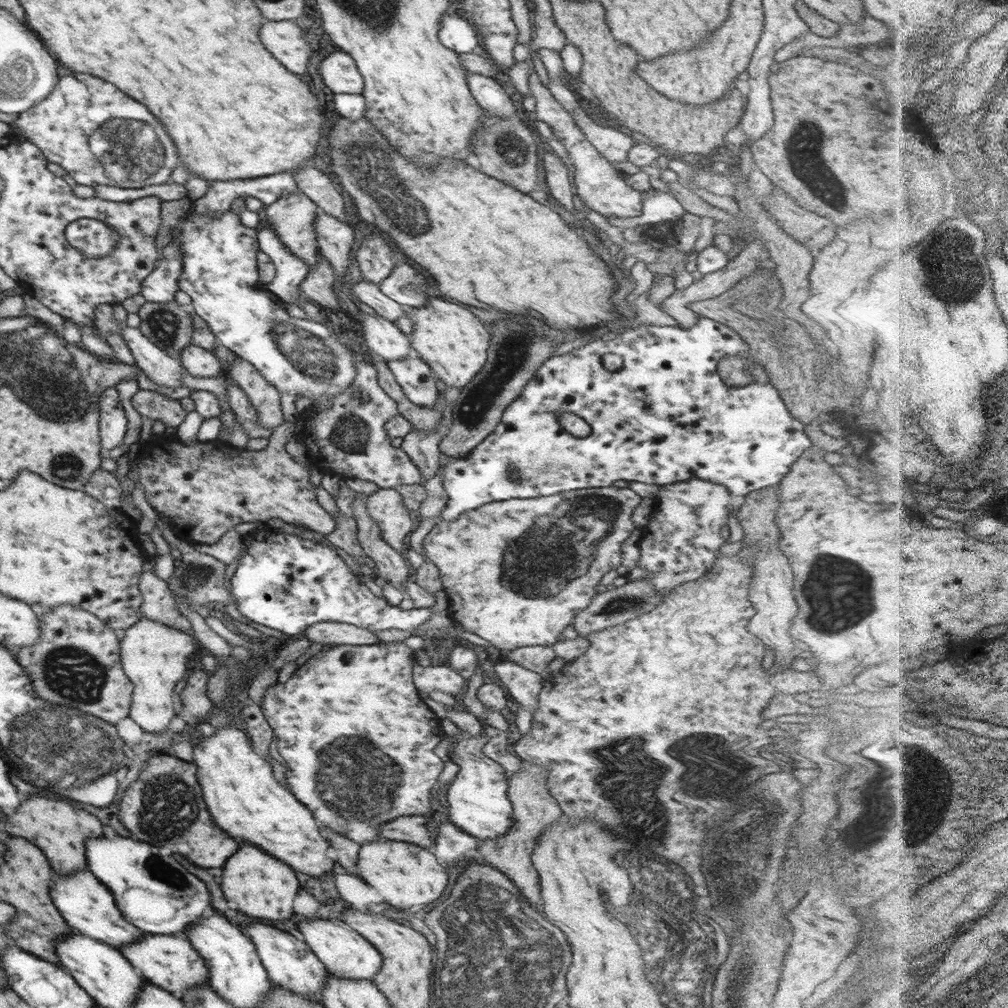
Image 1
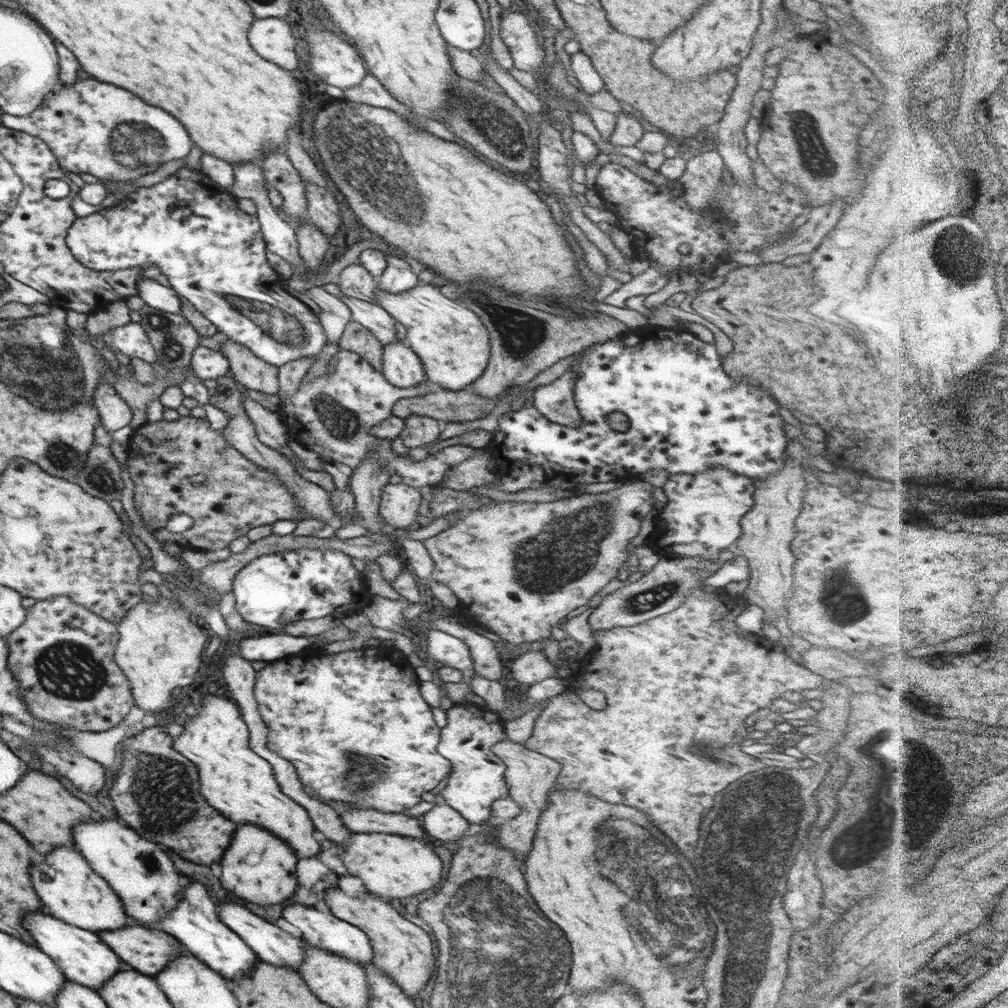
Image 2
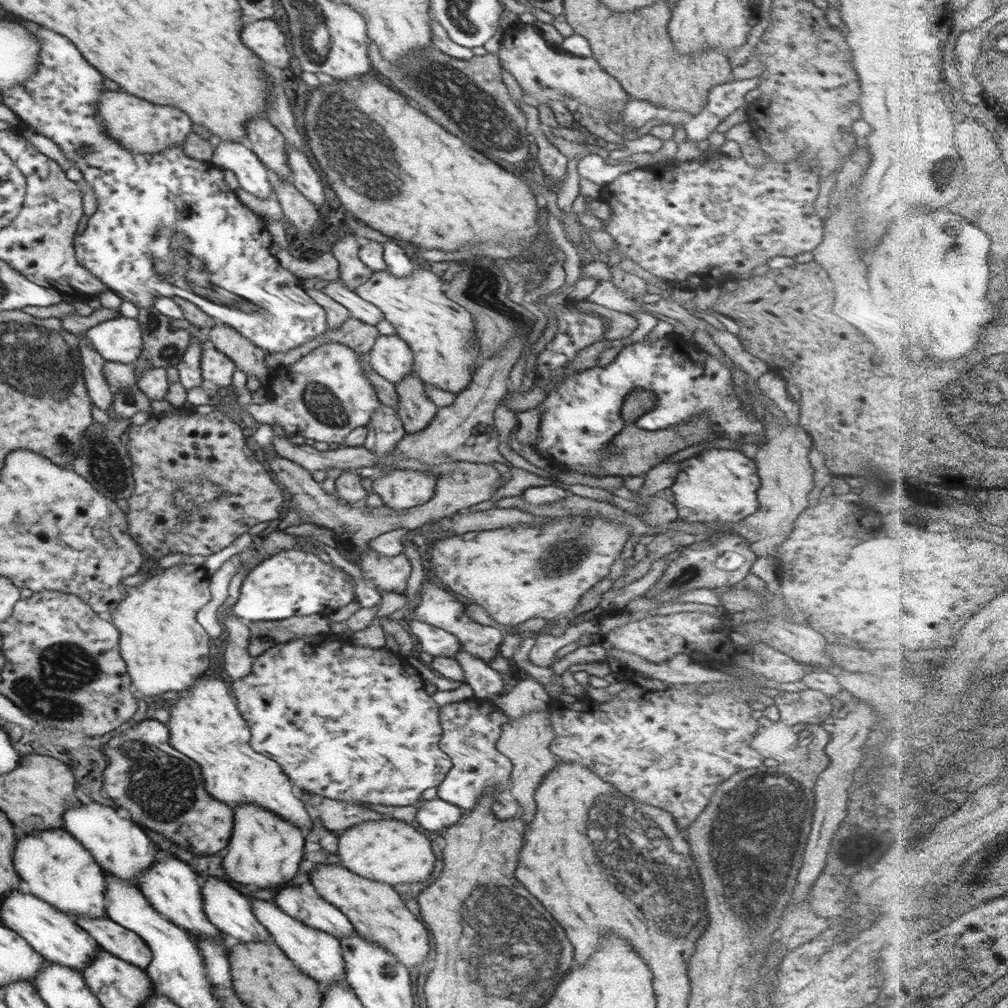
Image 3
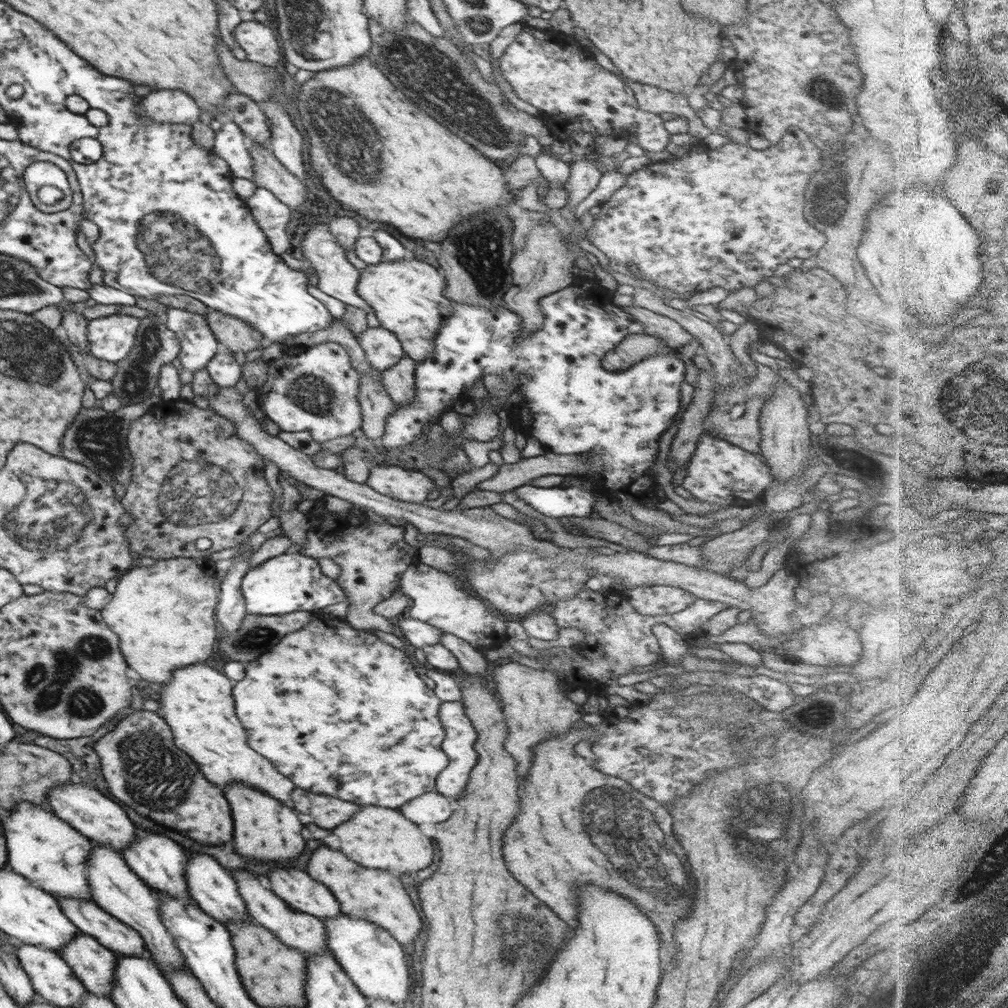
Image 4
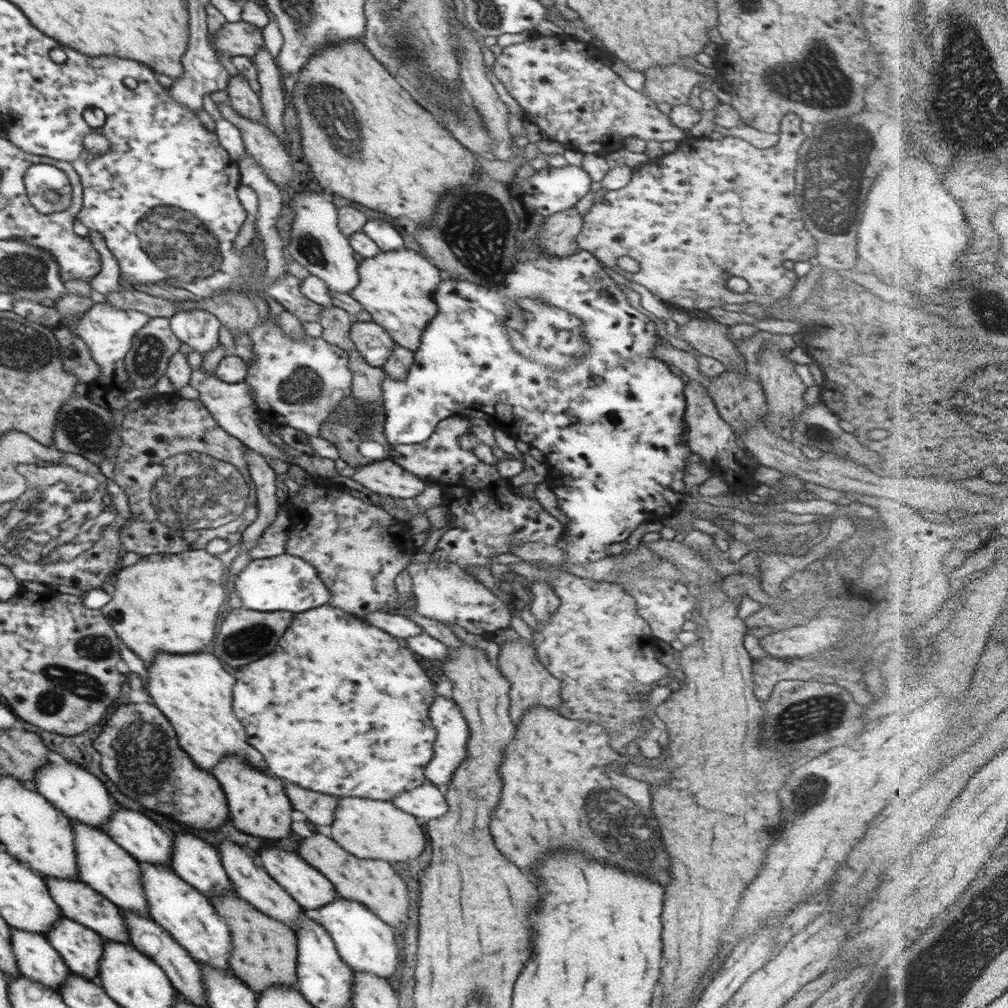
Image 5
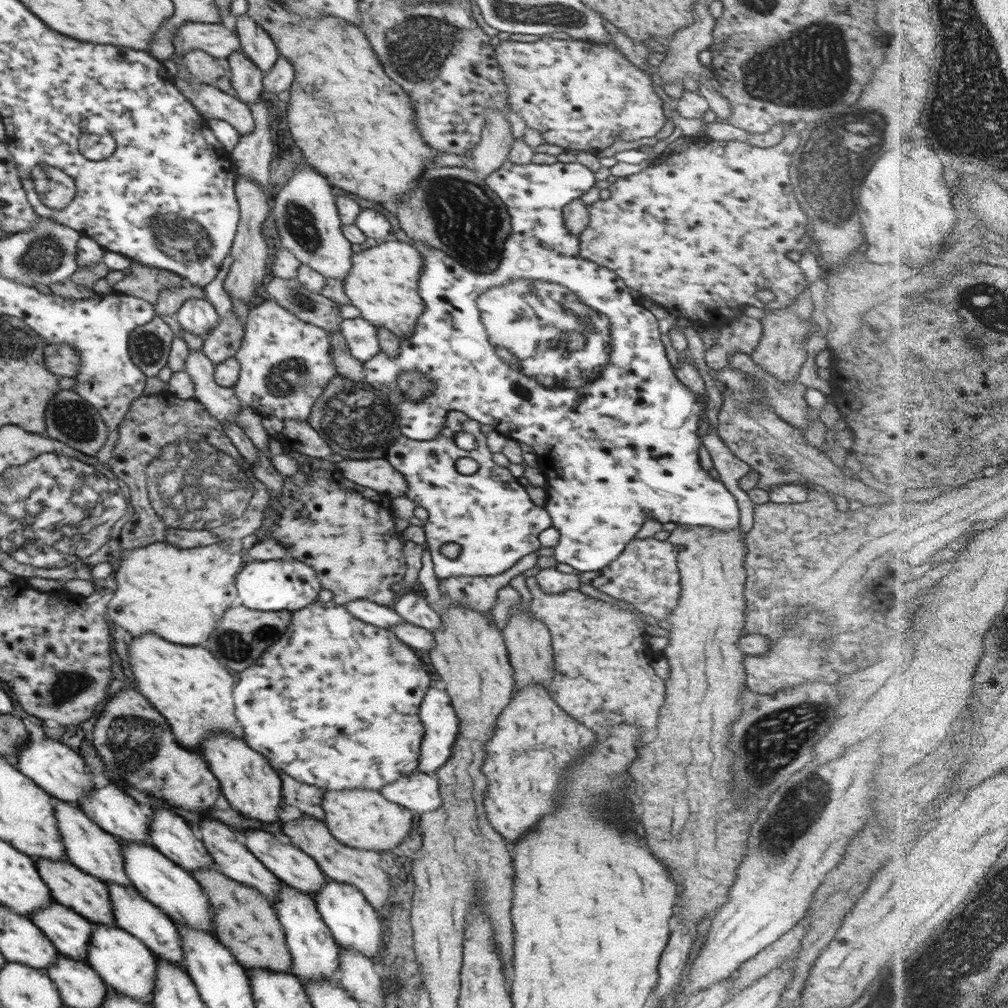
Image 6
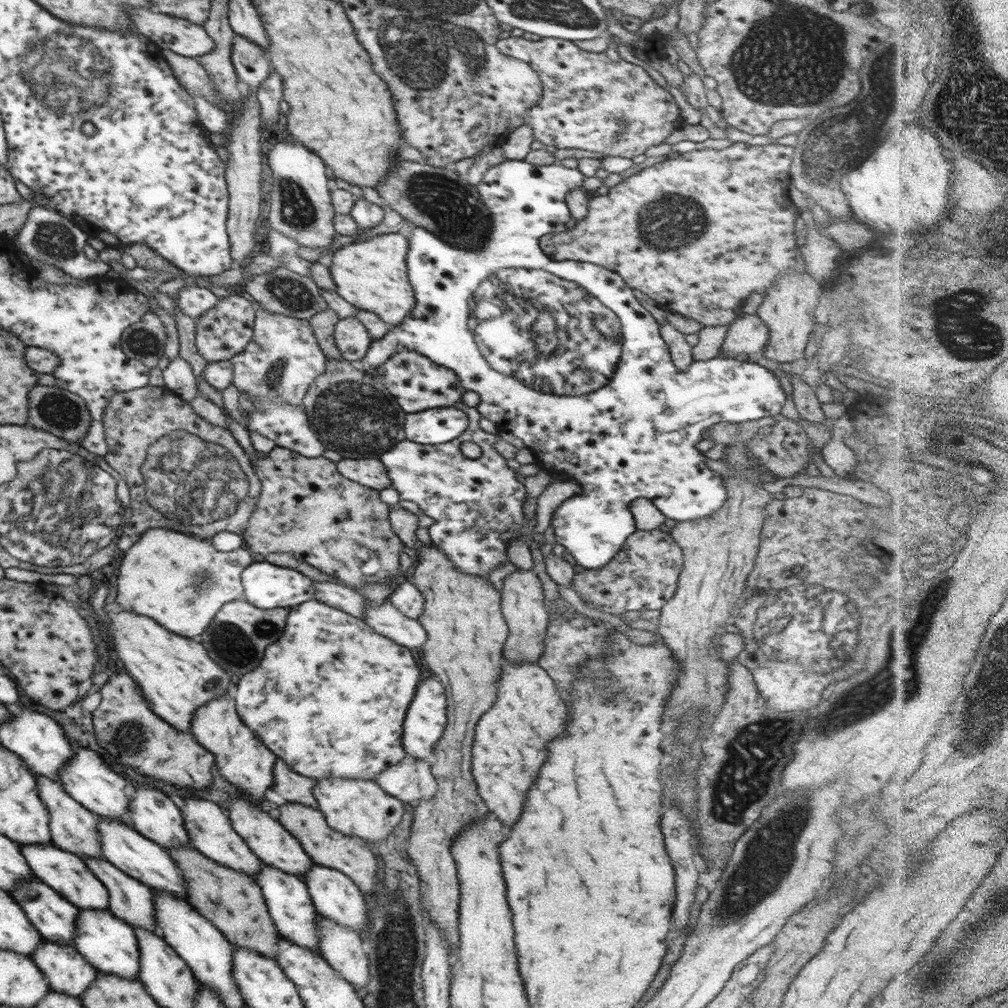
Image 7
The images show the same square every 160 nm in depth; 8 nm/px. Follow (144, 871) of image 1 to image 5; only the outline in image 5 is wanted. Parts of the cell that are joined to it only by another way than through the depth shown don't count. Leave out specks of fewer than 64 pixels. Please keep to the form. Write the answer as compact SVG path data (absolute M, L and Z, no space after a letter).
M46 764L35 772L33 787L49 800L58 810L61 810L70 820L84 823L100 829L114 812L115 801L105 787L105 784L78 764Z

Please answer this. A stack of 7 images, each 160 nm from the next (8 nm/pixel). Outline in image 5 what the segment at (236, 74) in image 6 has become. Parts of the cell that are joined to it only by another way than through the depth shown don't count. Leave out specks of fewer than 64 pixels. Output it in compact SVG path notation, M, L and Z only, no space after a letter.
M242 75L230 78L227 84L229 102L235 111L243 117L256 122L263 120L263 108L259 95L251 90L250 84Z

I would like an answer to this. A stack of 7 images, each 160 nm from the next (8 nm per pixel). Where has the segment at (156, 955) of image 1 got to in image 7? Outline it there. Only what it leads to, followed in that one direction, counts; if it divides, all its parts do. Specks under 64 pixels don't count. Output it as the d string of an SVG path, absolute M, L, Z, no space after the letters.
M53 843L47 845L21 845L21 853L24 855L31 871L34 872L34 877L42 880L44 884L48 884L50 888L54 888L58 894L62 894L74 906L98 910L106 910L109 908L110 897L108 889L78 855L66 852Z

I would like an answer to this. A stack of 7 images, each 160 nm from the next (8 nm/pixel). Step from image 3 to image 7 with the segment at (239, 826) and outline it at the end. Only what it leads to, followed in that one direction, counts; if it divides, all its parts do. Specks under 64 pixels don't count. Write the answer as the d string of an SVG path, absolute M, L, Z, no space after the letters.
M228 692L218 700L214 702L210 700L194 711L190 733L215 756L219 773L241 792L240 796L269 807L265 801L264 792L273 787L273 768L277 756L264 746L251 728L243 723L237 713L235 702Z

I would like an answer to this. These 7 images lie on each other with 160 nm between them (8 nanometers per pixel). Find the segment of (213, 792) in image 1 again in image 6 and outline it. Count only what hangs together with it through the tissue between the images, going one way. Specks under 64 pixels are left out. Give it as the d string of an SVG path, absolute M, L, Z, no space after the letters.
M146 632L132 637L128 645L131 670L136 689L164 716L176 740L192 750L198 750L204 736L212 733L230 733L244 736L242 726L234 716L234 676L214 660L202 646L184 646Z

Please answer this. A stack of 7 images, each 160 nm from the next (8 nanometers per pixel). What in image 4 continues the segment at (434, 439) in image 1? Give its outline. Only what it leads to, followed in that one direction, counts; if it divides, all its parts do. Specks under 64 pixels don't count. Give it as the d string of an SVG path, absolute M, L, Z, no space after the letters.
M404 355L390 368L381 371L381 382L396 407L407 407L415 399L415 360Z

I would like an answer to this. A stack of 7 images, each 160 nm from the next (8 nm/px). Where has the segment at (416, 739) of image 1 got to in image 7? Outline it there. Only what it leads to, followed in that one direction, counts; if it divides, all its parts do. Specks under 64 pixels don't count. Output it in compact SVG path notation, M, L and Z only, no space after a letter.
M307 600L302 604L288 608L286 630L278 639L276 644L270 644L266 648L266 656L263 656L260 666L248 674L242 676L242 680L236 686L236 710L243 720L243 723L251 728L251 731L269 748L277 757L282 760L290 769L302 776L311 779L364 779L376 780L377 774L389 766L398 764L407 755L402 746L403 724L410 703L414 698L420 678L420 669L410 649L396 644L393 640L374 632L365 621L350 616L350 613L331 607L318 600Z

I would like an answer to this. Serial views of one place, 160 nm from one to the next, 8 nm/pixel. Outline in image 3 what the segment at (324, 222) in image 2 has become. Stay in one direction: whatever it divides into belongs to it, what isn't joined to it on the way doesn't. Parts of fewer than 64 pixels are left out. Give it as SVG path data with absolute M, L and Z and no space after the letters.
M287 146L286 155L295 187L320 209L324 204L324 186L320 174L312 167L311 156L290 146Z

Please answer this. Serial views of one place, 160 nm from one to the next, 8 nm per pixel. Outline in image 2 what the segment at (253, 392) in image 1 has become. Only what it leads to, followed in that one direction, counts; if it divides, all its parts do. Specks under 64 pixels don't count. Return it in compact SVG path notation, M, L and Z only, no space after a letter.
M220 334L221 353L229 360L229 374L243 390L252 389L266 394L277 394L278 368L256 356L243 344L235 343Z

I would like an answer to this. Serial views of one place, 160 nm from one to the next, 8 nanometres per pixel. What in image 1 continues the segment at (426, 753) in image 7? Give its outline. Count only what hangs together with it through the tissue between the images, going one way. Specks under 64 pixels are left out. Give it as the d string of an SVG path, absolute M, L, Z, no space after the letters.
M482 730L478 736L472 736L467 731L461 735L450 737L447 747L451 760L460 766L460 771L445 788L449 806L445 812L452 824L477 839L497 839L505 835L513 825L513 804L507 791L507 776L504 767L484 752L489 747L489 736Z

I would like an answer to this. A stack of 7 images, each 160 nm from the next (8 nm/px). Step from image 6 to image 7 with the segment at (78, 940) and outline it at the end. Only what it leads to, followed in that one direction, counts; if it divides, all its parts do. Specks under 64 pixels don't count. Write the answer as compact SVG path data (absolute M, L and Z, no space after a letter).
M30 877L28 884L38 892L38 897L32 899L26 894L24 887L14 887L11 890L13 899L21 905L29 921L38 929L44 940L58 944L74 942L78 908L58 896L50 886L42 884L39 878Z

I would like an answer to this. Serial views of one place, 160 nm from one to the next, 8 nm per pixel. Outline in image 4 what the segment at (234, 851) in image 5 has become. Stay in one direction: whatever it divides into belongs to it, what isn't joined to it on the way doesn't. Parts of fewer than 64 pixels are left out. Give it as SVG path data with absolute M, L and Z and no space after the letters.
M242 868L236 870L232 874L237 882L237 890L244 899L246 906L252 920L258 924L262 924L270 932L273 932L284 944L289 947L297 948L303 952L303 955L308 958L309 956L321 953L328 949L326 929L322 920L317 916L312 916L310 913L303 913L293 909L285 900L282 900L272 889L267 890L260 884L258 876L254 876L250 870Z

